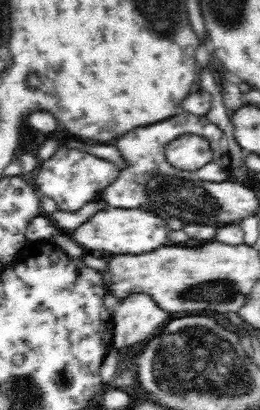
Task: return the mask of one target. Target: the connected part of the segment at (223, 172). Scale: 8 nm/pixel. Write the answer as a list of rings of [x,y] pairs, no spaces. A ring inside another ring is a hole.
[[[182,111],[178,116],[172,117],[169,120],[152,124],[150,127],[140,127],[140,129],[136,129],[136,131],[132,131],[132,133],[128,133],[128,135],[124,135],[124,137],[119,137],[114,141],[114,145],[117,149],[120,150],[123,159],[127,162],[127,166],[124,171],[119,173],[118,179],[116,179],[111,185],[108,185],[99,198],[102,198],[102,201],[106,201],[106,205],[109,205],[110,208],[120,208],[120,209],[156,209],[156,207],[152,207],[149,205],[148,194],[146,194],[147,182],[157,174],[164,174],[168,179],[174,179],[179,177],[180,179],[200,179],[208,182],[224,182],[227,179],[231,171],[231,159],[230,154],[227,149],[227,137],[224,134],[224,131],[213,122],[210,122],[205,116],[193,115],[188,112]],[[186,133],[192,135],[198,135],[210,144],[212,150],[212,159],[202,167],[201,170],[197,171],[183,171],[178,170],[178,167],[174,167],[170,162],[165,160],[165,149],[168,143],[174,141],[174,139],[178,139],[180,136],[186,135]]]

